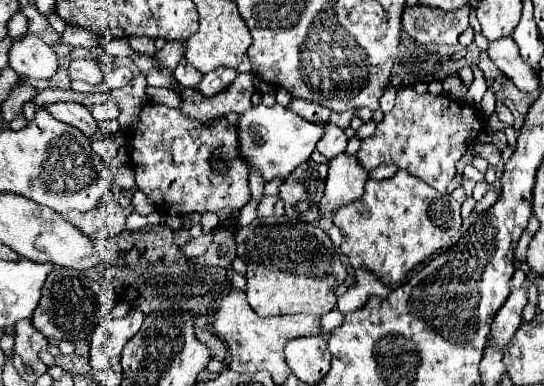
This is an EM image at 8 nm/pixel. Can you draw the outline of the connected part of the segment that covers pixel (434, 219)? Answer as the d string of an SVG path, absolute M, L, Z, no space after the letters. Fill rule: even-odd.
M407 171L385 181L369 179L361 201L353 201L335 213L333 223L343 235L341 253L353 269L367 269L385 285L401 281L415 265L455 245L462 236L461 205L449 197L449 207L435 207L437 201L441 201L441 193Z

